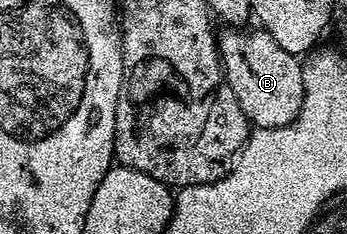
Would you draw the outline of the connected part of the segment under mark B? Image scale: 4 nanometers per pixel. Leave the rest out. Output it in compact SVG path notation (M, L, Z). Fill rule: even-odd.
M227 30L218 37L219 54L227 84L237 94L248 124L264 128L280 128L291 124L303 105L303 64L300 57L281 50L277 42L262 30Z

